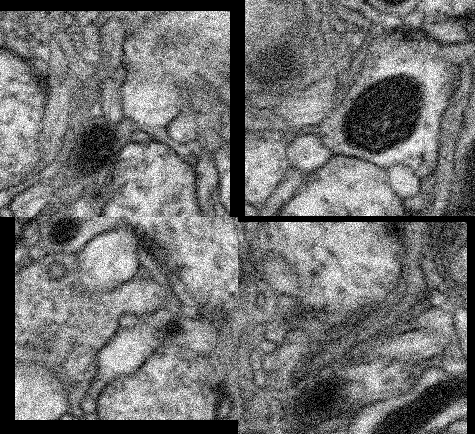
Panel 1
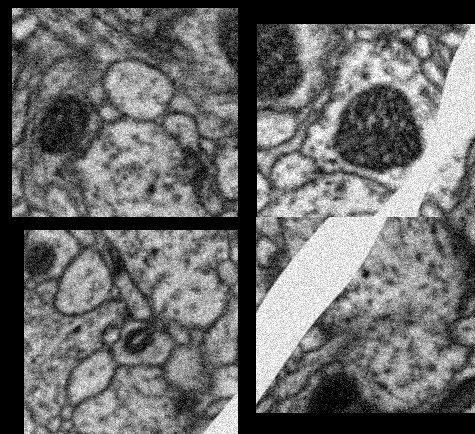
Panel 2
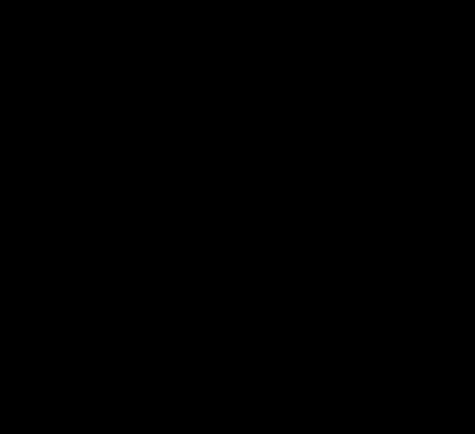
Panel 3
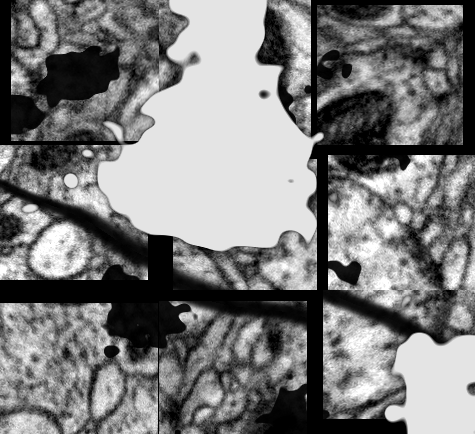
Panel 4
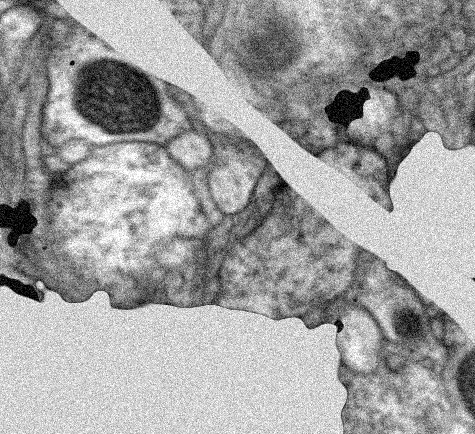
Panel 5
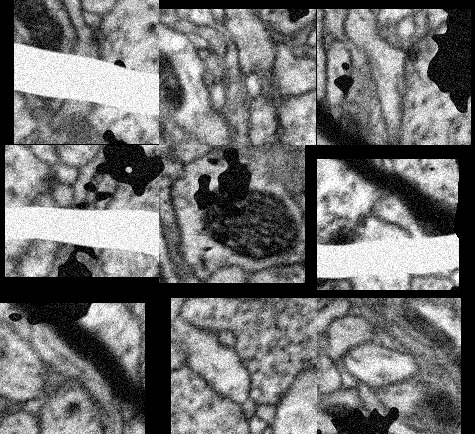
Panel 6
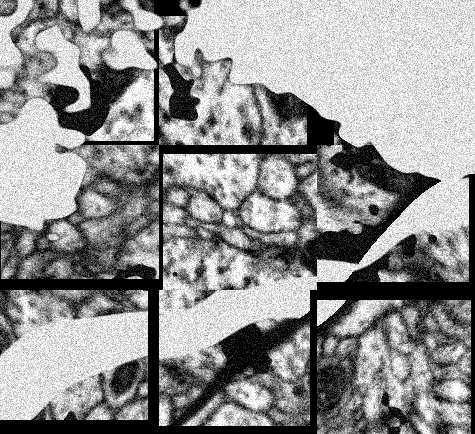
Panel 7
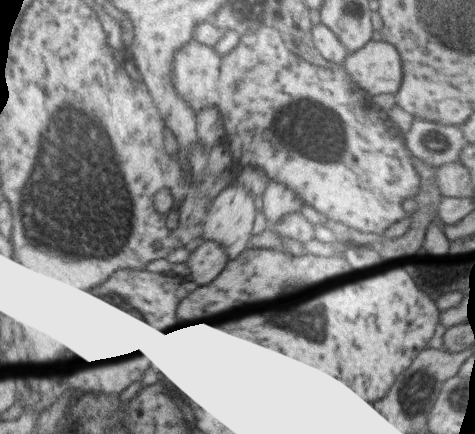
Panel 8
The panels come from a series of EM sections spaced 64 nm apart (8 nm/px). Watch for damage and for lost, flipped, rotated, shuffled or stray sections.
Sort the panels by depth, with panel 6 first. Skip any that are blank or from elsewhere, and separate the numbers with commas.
6, 1, 5, 2, 4, 7, 8

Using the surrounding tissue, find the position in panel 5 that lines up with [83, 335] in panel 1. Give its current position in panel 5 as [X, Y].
[348, 411]

